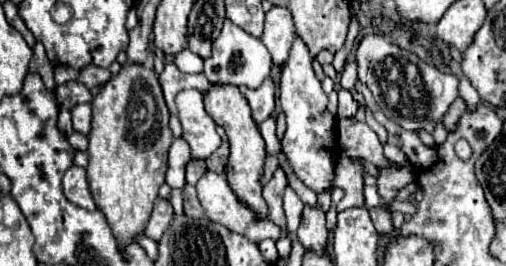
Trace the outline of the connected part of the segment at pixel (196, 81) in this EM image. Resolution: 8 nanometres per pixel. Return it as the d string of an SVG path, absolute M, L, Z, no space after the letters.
M165 64L165 70L159 74L159 84L163 88L165 102L169 106L171 115L177 115L178 110L175 104L177 92L185 88L195 88L203 94L209 90L209 80L205 80L203 74L183 74L175 64Z

